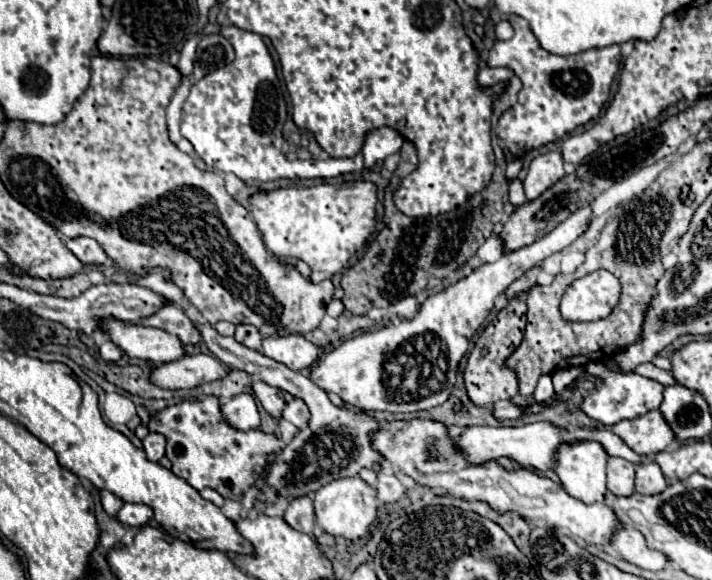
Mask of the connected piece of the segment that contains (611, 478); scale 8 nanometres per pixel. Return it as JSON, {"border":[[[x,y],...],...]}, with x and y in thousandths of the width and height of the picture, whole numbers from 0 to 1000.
{"border":[[[854,786],[854,803],[851,803],[854,831],[851,841],[865,852],[865,855],[885,855],[890,852],[890,800],[876,793],[876,790],[862,790]]]}

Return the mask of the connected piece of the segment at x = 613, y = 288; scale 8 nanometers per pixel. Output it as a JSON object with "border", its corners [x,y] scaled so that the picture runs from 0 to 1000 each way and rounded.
{"border":[[[837,466],[803,486],[787,521],[787,541],[798,555],[834,555],[854,548],[871,514],[871,486],[854,466]]]}

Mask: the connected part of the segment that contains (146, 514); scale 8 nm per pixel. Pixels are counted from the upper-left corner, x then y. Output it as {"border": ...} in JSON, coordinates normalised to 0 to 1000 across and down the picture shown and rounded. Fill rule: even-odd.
{"border":[[[174,869],[169,876],[169,883],[163,886],[163,893],[174,903],[174,907],[188,907],[188,910],[199,910],[205,907],[216,886],[213,876],[205,869]]]}

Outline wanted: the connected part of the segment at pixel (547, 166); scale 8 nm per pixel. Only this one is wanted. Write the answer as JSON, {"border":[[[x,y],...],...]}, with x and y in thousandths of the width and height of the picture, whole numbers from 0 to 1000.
{"border":[[[787,262],[758,266],[744,279],[742,303],[736,307],[736,334],[742,348],[753,345],[764,328],[770,328],[775,317],[781,317],[781,310],[792,303],[789,283],[792,279]]]}

